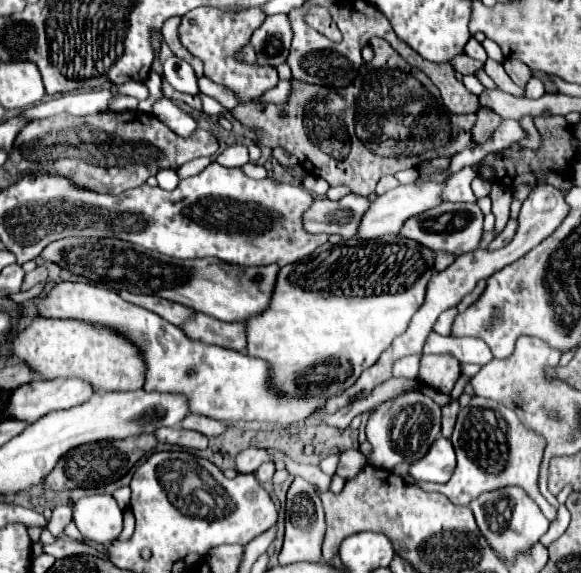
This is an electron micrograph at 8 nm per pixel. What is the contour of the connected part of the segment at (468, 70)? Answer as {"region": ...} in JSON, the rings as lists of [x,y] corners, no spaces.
{"region":[[[465,53],[454,57],[450,64],[456,72],[462,73],[462,75],[474,75],[476,71],[480,71],[484,67],[484,63],[470,59]]]}

